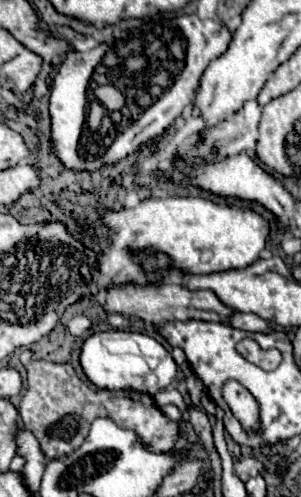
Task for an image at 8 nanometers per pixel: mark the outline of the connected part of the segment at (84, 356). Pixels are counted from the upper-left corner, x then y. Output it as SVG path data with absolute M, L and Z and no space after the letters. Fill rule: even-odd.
M108 330L98 332L86 338L80 352L80 364L84 374L90 378L92 384L104 390L138 390L154 396L156 392L164 390L178 372L178 366L170 352L159 342L138 332L122 332L122 330Z

